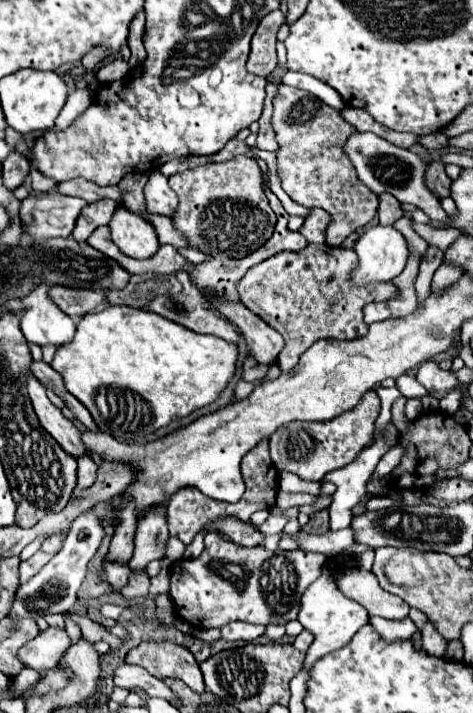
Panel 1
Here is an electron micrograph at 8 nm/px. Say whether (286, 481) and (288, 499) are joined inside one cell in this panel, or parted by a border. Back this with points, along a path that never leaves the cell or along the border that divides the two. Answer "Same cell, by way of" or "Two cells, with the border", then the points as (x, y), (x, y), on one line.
Two cells, with the border (279, 490), (291, 493), (308, 493), (315, 498)

